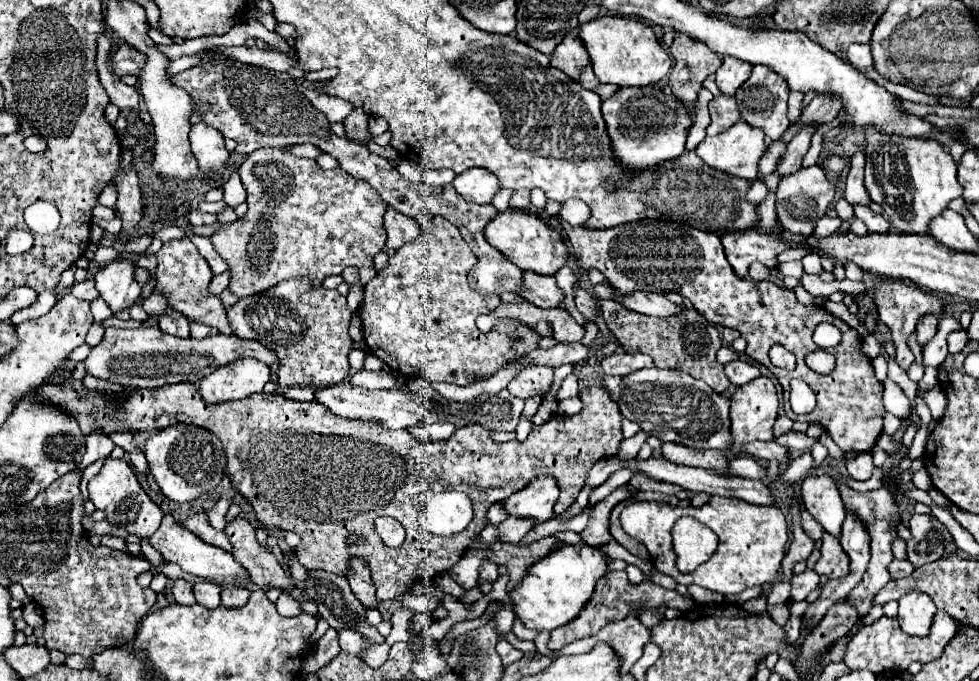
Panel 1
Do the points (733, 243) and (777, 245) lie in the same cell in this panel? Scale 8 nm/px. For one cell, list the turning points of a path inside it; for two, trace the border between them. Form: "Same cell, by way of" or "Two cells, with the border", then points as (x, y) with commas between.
Same cell, by way of (731, 246), (737, 250), (759, 252)

